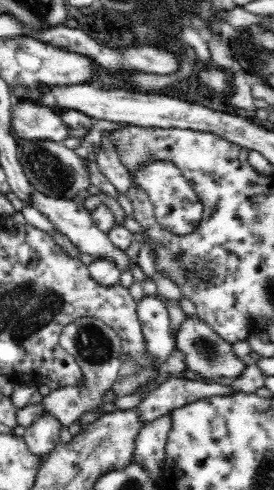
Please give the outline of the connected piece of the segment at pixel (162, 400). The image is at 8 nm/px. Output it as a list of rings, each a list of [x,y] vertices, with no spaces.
[[[173,377],[161,383],[135,407],[139,419],[145,424],[191,402],[209,396],[231,396],[235,393],[231,382],[208,382],[201,379]]]

